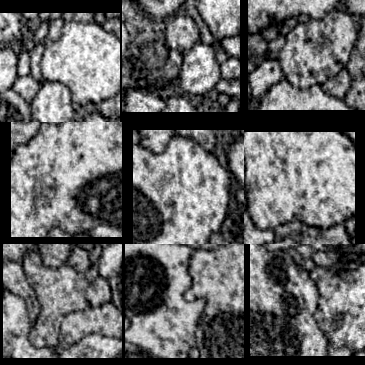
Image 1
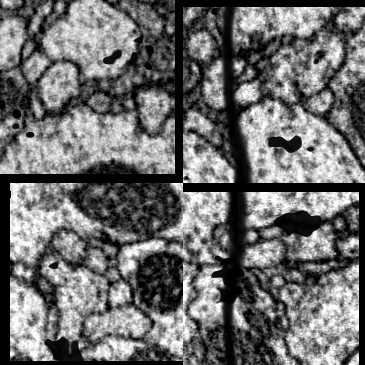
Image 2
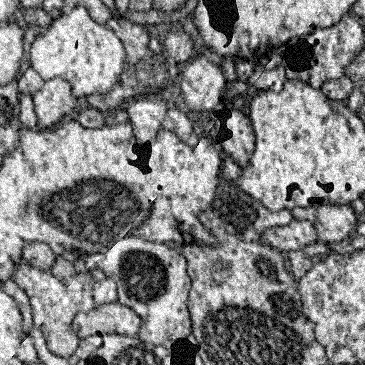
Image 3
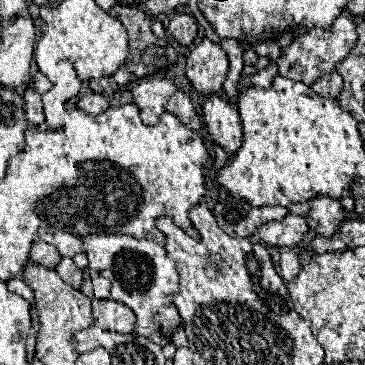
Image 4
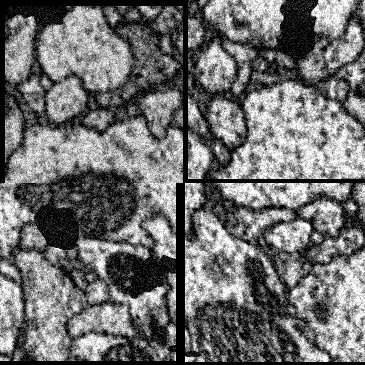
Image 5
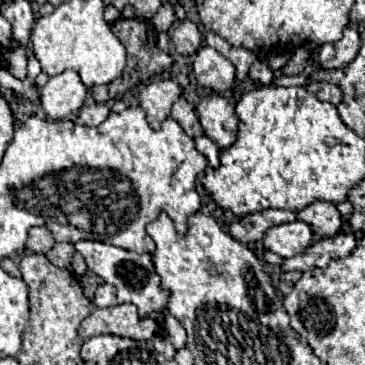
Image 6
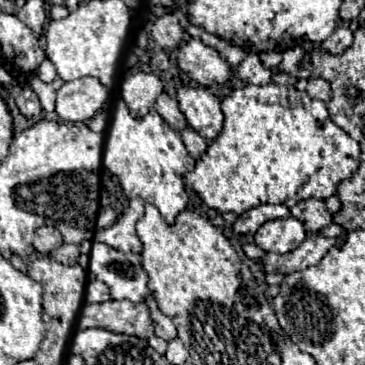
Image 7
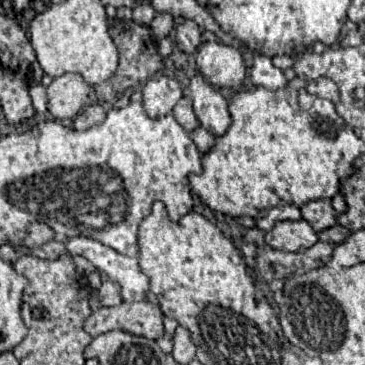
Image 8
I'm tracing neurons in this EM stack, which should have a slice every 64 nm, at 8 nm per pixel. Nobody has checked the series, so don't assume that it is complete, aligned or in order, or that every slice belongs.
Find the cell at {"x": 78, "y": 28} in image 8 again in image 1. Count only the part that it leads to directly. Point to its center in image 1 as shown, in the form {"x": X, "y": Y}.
{"x": 93, "y": 63}

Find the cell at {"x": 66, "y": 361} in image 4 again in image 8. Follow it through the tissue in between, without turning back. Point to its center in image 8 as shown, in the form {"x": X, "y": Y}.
{"x": 55, "y": 306}

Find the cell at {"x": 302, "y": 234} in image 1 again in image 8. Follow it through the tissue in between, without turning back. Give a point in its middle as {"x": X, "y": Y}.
{"x": 319, "y": 214}

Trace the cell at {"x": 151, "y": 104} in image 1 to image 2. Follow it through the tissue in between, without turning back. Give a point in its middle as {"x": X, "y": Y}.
{"x": 155, "y": 106}

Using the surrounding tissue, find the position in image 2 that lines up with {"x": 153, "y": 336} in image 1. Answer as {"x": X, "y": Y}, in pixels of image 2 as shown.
{"x": 169, "y": 338}

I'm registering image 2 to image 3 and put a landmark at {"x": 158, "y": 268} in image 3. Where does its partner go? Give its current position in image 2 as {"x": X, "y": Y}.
{"x": 178, "y": 269}

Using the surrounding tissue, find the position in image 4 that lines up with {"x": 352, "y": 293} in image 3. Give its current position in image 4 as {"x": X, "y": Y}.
{"x": 344, "y": 291}

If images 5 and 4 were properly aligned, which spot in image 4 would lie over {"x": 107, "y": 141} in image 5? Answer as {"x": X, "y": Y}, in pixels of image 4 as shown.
{"x": 101, "y": 126}

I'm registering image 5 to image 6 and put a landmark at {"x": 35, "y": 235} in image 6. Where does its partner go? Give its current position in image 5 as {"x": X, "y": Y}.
{"x": 28, "y": 230}

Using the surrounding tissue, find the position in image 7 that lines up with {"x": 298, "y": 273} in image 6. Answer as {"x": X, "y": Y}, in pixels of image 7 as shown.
{"x": 290, "y": 271}

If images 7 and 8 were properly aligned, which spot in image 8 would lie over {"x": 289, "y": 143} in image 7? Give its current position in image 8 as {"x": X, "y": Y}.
{"x": 299, "y": 146}

